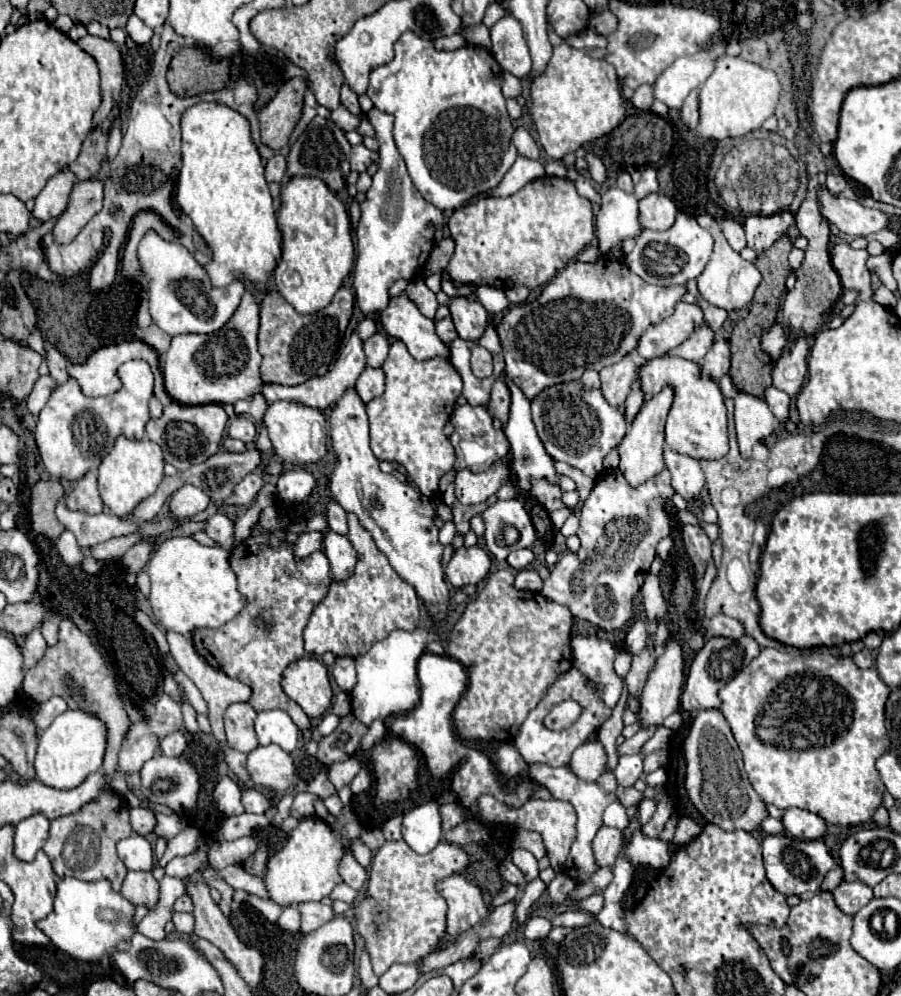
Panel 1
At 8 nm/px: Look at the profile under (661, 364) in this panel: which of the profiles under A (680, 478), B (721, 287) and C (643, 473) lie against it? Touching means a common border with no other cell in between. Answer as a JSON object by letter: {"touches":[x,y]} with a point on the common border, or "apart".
{"A":{"touches":[681,453]},"B":"apart","C":{"touches":[668,410]}}

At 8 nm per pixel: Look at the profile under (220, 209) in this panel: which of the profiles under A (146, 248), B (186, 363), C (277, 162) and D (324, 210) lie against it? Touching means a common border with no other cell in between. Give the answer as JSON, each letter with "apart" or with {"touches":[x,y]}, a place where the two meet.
{"A":{"touches":[221,286]},"B":{"touches":[253,289]},"C":{"touches":[263,173]},"D":{"touches":[282,241]}}

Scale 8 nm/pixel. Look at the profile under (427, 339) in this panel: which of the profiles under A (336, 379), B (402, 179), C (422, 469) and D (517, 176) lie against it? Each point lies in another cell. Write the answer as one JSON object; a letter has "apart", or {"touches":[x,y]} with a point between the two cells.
{"A":"apart","B":{"touches":[385,307]},"C":{"touches":[412,355]},"D":"apart"}

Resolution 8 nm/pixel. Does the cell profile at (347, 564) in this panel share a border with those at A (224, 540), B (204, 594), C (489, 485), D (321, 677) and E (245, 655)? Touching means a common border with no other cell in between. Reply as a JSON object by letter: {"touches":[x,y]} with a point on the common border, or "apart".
{"A":"apart","B":"apart","C":"apart","D":"apart","E":{"touches":[329,563]}}

